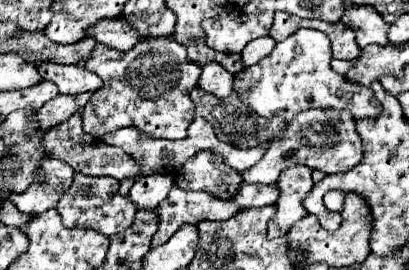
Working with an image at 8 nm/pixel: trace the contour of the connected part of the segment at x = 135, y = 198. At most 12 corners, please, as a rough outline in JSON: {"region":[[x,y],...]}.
{"region":[[143,175],[129,199],[141,211],[155,209],[167,197],[171,175]]}

